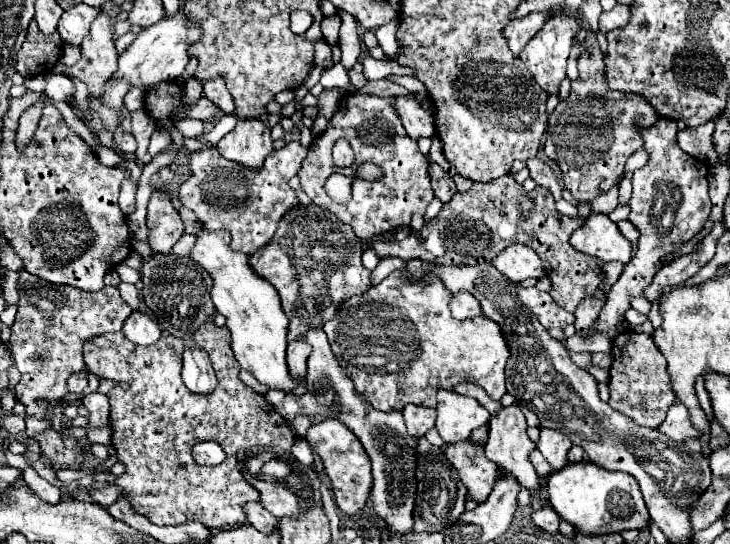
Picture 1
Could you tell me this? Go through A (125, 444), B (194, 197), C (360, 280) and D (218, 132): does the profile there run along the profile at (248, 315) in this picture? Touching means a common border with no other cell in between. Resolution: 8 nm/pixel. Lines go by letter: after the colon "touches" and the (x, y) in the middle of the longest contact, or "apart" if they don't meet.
A: touches (231, 347)
B: touches (229, 241)
C: touches (271, 286)
D: apart

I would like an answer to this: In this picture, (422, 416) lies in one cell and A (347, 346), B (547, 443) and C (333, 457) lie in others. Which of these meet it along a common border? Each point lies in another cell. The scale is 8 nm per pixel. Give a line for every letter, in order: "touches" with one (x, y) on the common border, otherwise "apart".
A: touches (417, 404)
B: apart
C: apart

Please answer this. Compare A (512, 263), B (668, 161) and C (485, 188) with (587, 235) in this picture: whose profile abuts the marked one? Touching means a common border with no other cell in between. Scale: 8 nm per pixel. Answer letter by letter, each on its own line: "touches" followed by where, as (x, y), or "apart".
A: apart
B: touches (631, 255)
C: touches (579, 249)

